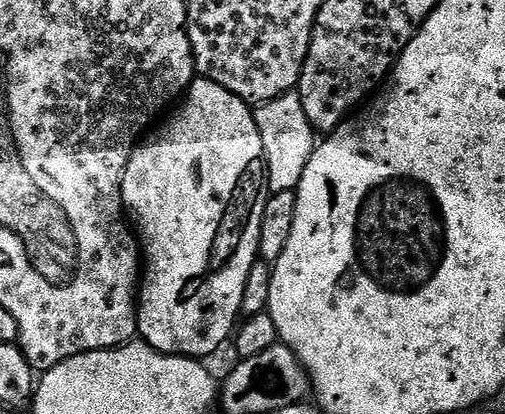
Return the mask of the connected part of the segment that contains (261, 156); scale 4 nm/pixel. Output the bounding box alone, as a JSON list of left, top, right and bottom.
[121,75,269,359]

